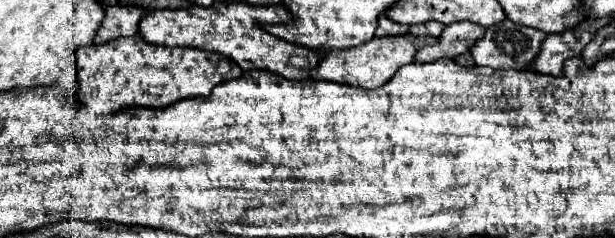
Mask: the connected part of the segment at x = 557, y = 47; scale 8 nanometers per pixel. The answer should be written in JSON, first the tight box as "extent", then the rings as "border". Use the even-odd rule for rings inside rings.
{"extent":[529,27,593,77],"border":[[[573,27],[559,35],[557,33],[547,35],[545,41],[541,43],[541,51],[537,59],[533,61],[533,65],[529,65],[529,69],[537,73],[545,73],[545,75],[551,73],[557,77],[561,75],[563,61],[569,57],[579,57],[591,39],[593,35],[585,31],[583,27]]]}

